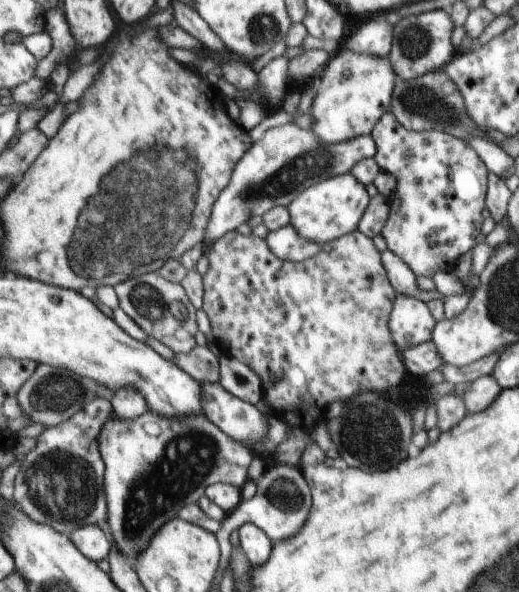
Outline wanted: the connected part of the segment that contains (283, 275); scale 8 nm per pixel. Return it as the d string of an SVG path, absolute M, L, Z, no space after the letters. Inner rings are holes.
M355 229L333 242L323 243L321 250L310 259L295 262L284 261L282 258L276 257L270 251L269 246L265 246L265 242L261 238L255 238L251 234L245 236L236 231L229 231L221 239L216 240L214 247L207 252L207 257L209 258L209 270L203 274L206 292L204 309L208 314L211 330L216 336L216 345L221 355L233 357L247 366L247 354L255 354L255 350L257 350L257 354L269 354L267 346L273 338L295 338L299 354L313 354L313 368L315 368L315 360L317 360L317 368L321 368L321 384L329 384L329 400L339 400L342 403L362 392L391 392L391 388L395 388L397 384L403 384L403 380L407 380L408 370L402 360L403 352L395 344L389 329L390 310L397 298L397 291L386 276L386 269L382 267L381 253L377 246L370 237L365 236L362 232Z

